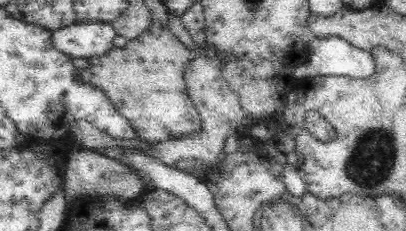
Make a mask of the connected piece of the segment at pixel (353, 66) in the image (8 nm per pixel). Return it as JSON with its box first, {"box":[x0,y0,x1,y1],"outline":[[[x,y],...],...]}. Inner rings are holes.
{"box":[287,36,376,80],"outline":[[[337,36],[317,40],[315,50],[304,64],[287,64],[290,80],[305,80],[307,76],[344,76],[366,79],[376,69],[375,59],[363,50]]]}

